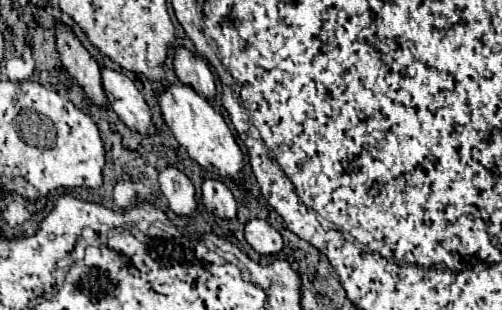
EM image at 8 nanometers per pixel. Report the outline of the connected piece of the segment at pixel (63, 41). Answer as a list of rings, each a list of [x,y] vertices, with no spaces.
[[[63,21],[55,23],[55,43],[57,43],[57,51],[61,55],[65,69],[79,81],[79,85],[93,99],[93,103],[105,107],[107,99],[101,89],[99,65],[89,55],[89,51],[83,47],[75,31],[69,25],[65,25]]]

